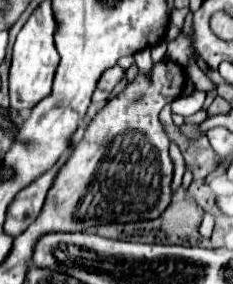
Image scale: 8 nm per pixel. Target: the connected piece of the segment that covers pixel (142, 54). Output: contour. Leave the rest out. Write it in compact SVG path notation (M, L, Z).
M147 47L147 49L143 49L134 55L135 63L137 64L138 69L146 75L150 74L151 67L153 66L150 49L150 47Z

